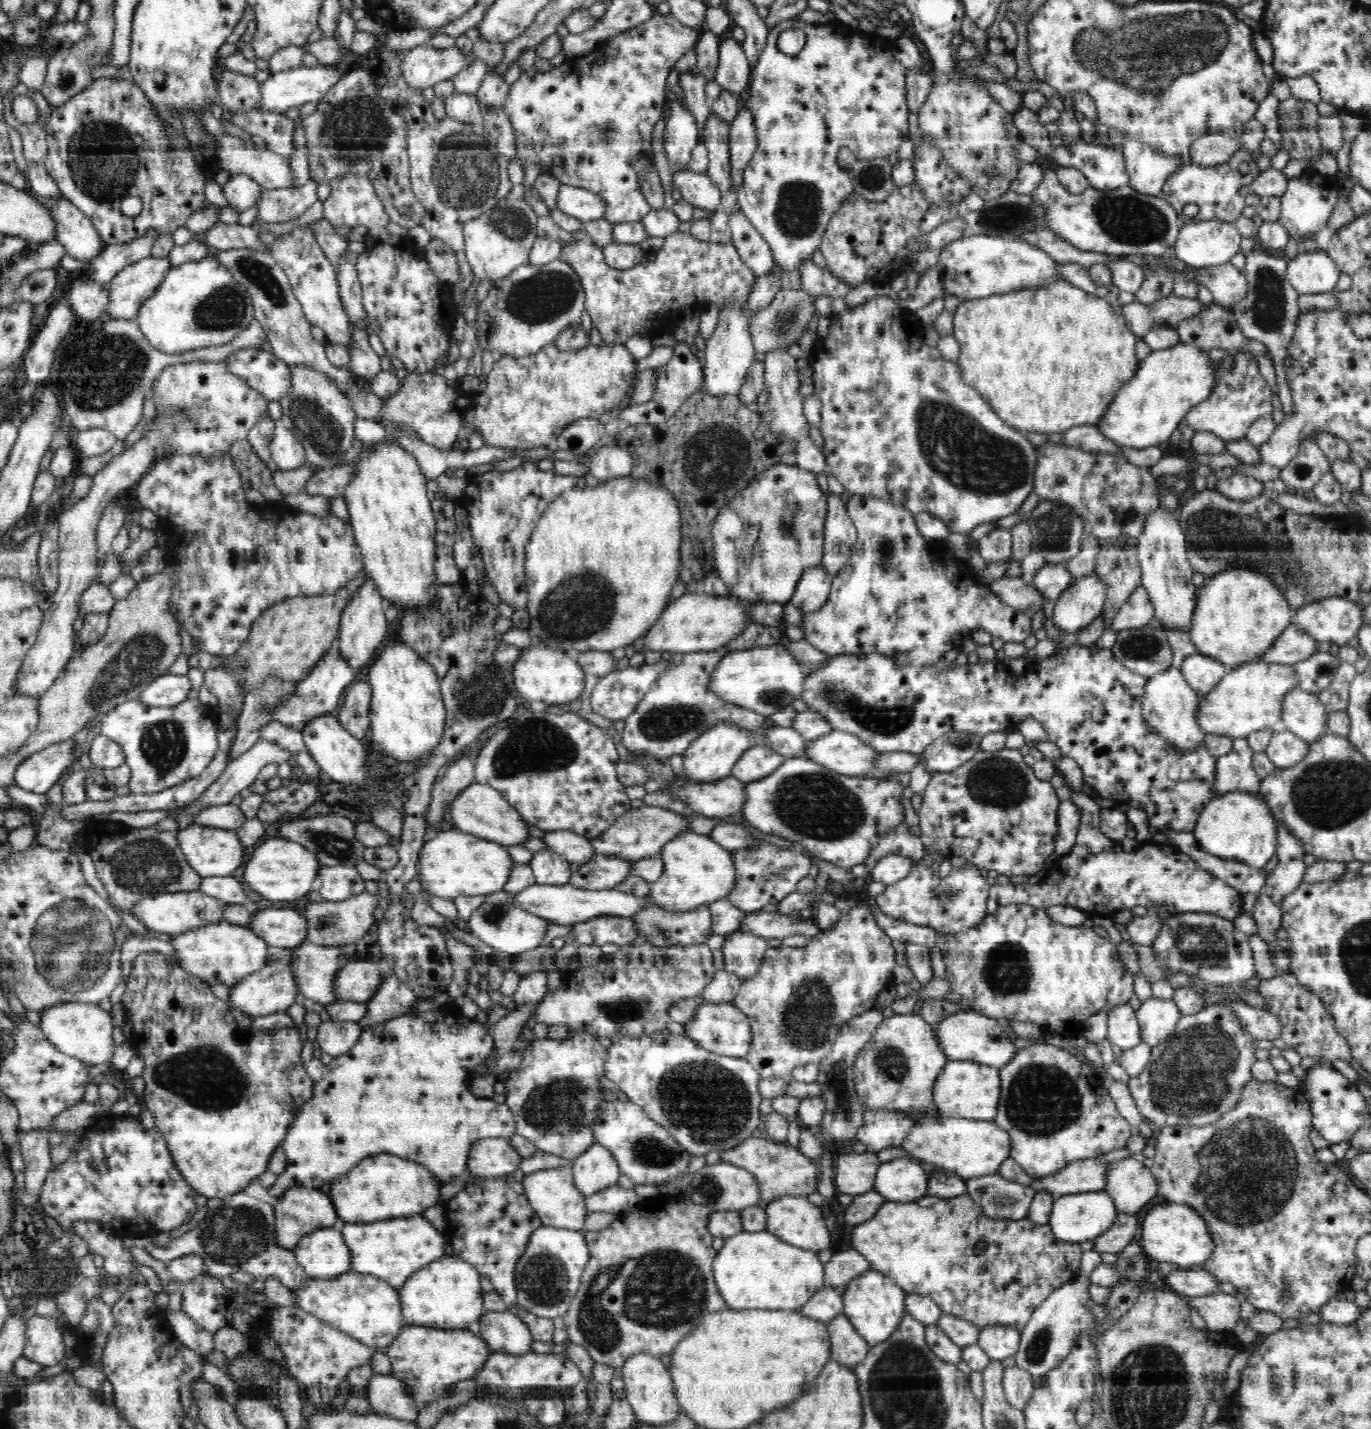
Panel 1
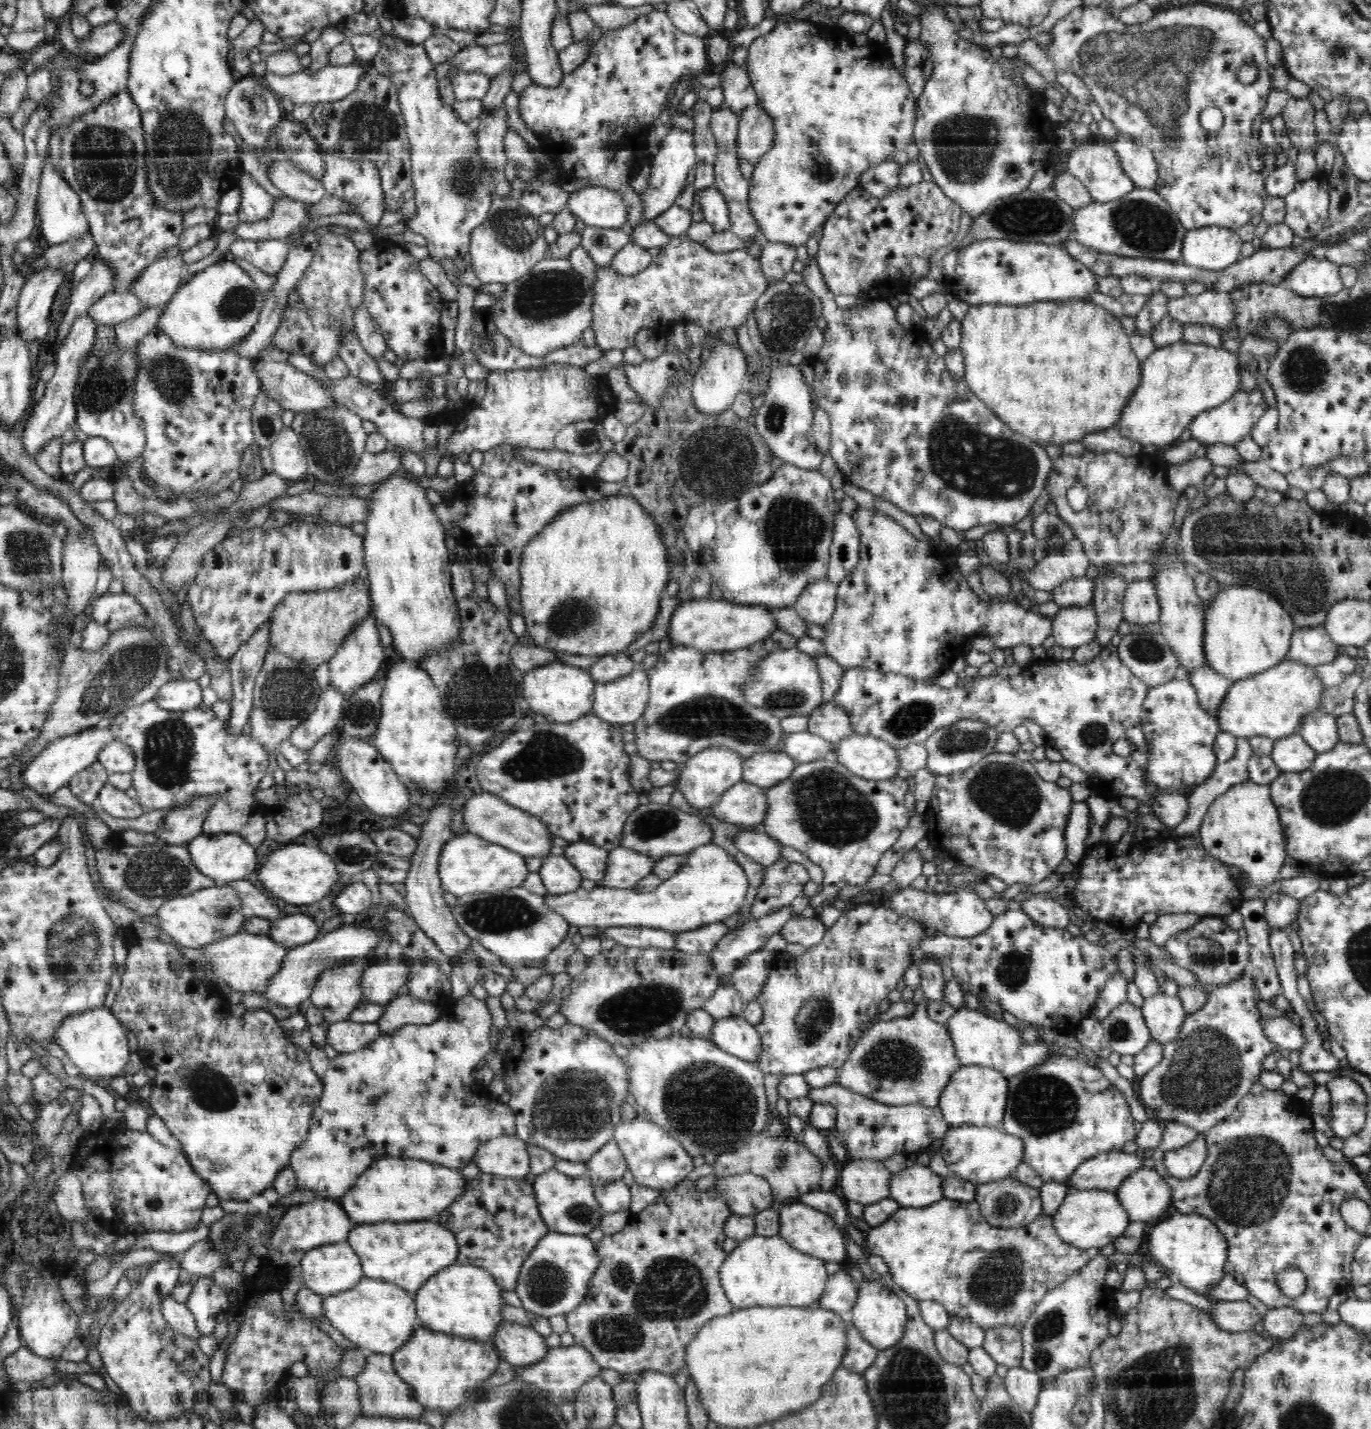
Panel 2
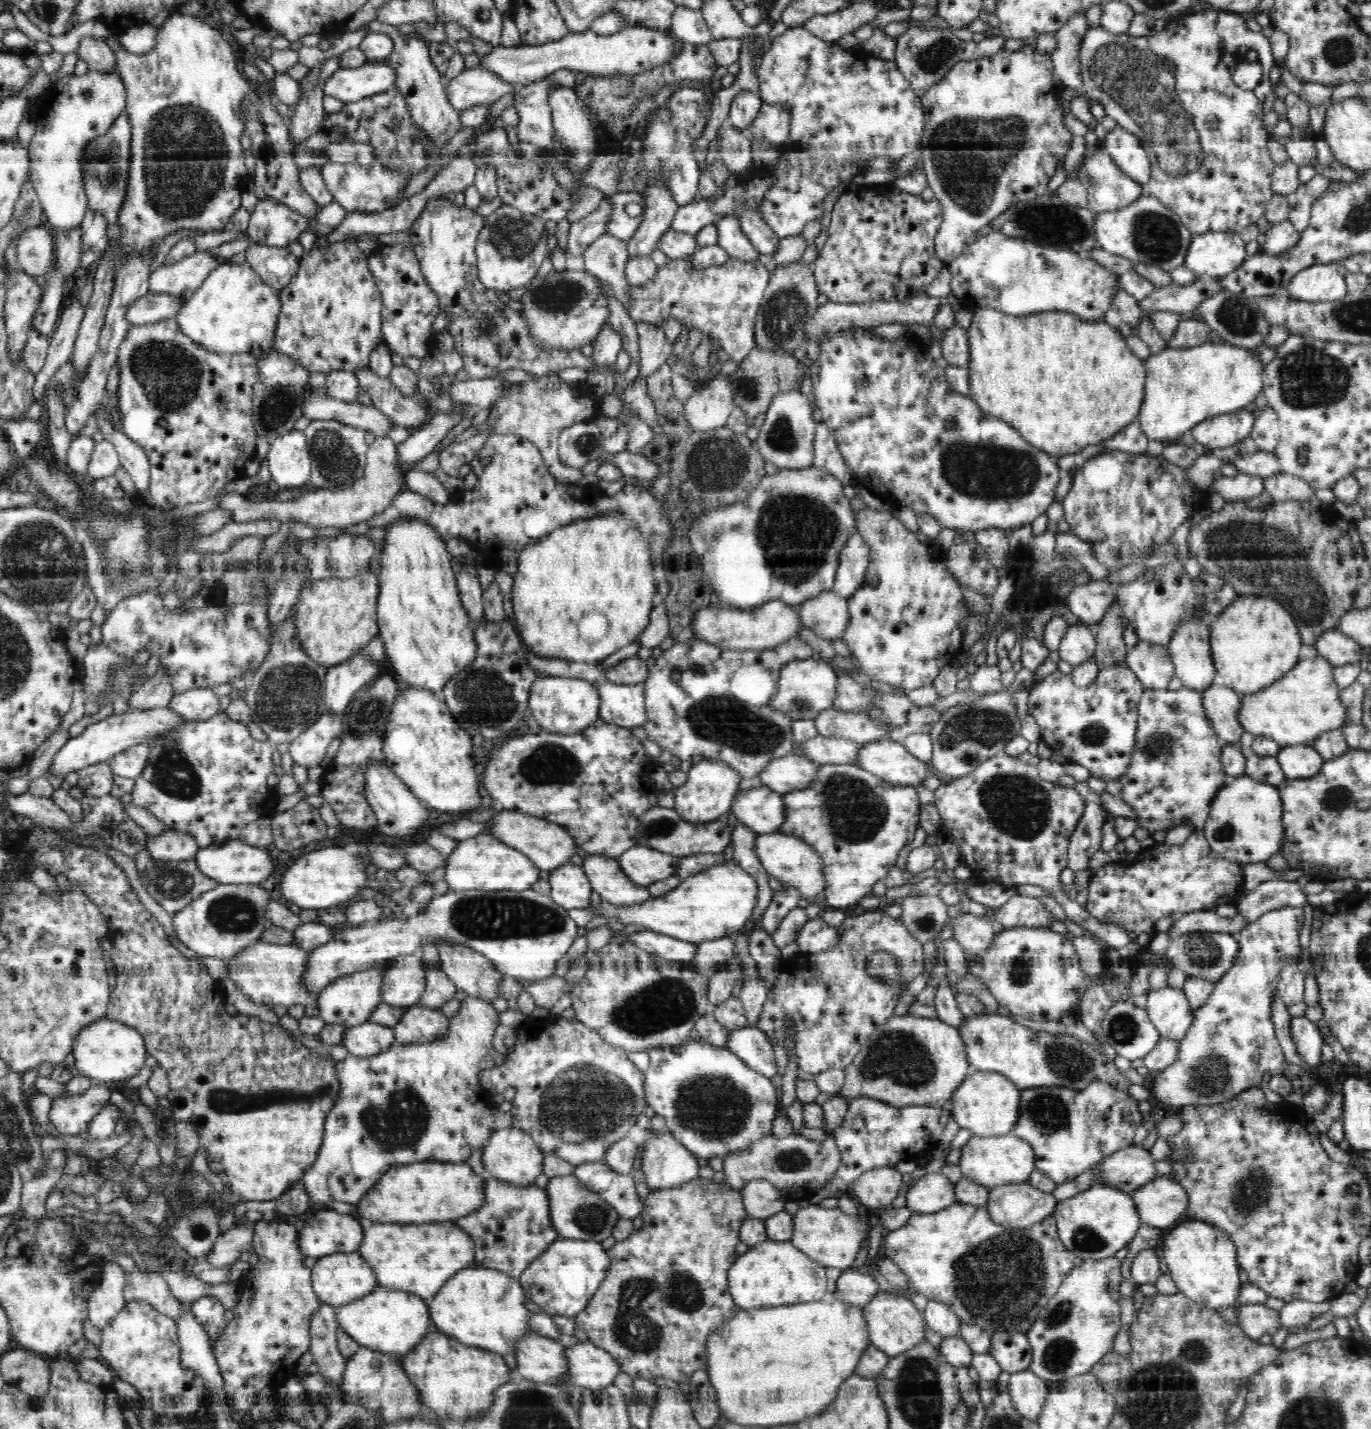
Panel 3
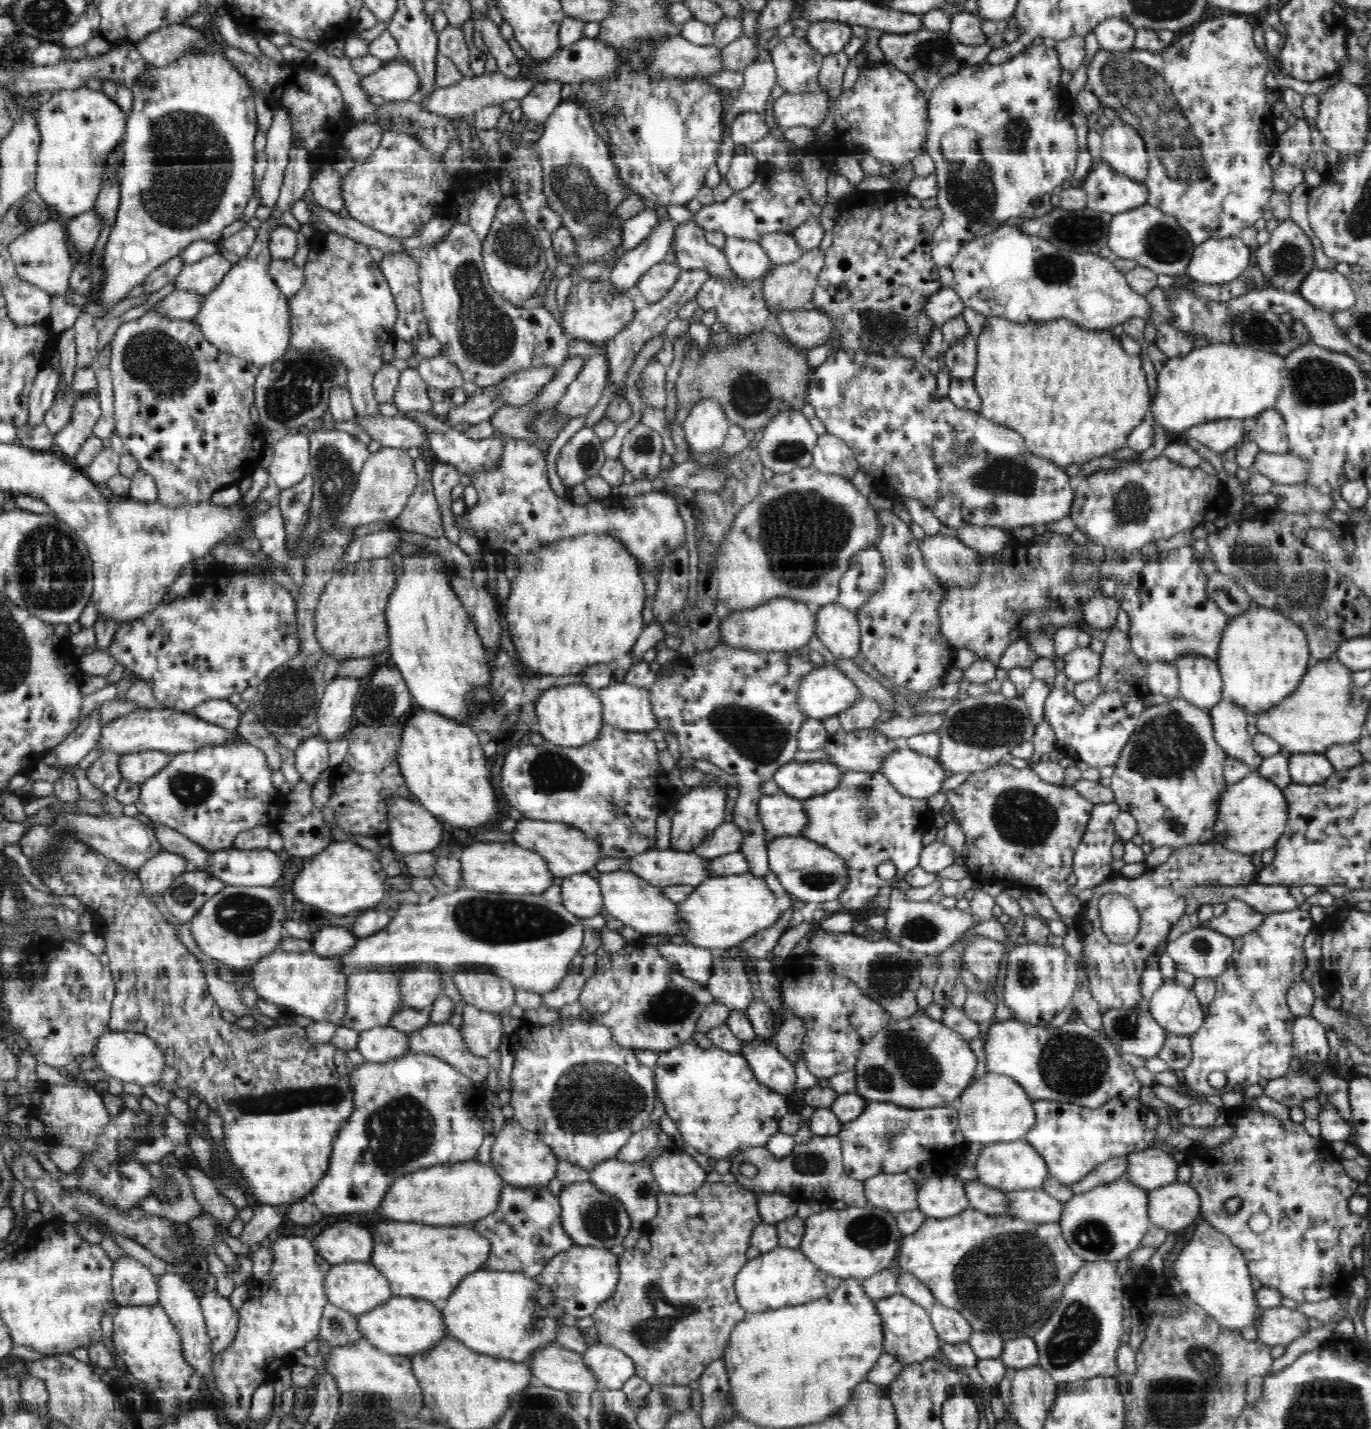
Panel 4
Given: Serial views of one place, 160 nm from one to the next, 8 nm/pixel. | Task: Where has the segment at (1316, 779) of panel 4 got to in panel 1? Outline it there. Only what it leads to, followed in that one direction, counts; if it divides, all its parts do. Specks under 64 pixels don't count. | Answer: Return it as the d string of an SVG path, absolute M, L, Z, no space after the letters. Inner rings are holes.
M1292 731L1273 733L1265 753L1280 768L1290 768L1299 763L1309 751L1309 743Z

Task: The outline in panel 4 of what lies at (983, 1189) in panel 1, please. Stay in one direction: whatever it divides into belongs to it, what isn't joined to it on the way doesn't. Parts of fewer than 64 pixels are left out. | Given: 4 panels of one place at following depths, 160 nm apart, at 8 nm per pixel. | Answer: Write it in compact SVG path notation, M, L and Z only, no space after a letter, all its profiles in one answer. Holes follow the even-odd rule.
M1044 1190L1004 1192L1008 1197L1007 1216L1026 1222L1059 1222L1064 1204L1056 1201Z

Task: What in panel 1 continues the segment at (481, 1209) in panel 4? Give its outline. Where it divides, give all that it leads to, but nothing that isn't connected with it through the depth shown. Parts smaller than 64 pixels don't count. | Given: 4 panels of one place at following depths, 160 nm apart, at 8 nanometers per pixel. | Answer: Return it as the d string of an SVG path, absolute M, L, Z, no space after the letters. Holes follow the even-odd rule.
M382 1153L380 1155L368 1156L367 1159L360 1160L360 1164L356 1164L353 1170L350 1170L348 1174L344 1174L340 1179L336 1183L330 1183L325 1186L325 1190L329 1194L336 1209L340 1224L354 1222L373 1223L374 1220L409 1217L420 1214L429 1206L442 1203L440 1190L443 1184L440 1183L440 1180L437 1180L423 1165L403 1160L395 1155Z

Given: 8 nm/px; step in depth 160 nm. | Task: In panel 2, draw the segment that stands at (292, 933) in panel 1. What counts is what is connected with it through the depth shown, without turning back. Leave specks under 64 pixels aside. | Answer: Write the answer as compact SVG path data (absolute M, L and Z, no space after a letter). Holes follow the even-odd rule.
M294 914L294 916L280 915L276 920L271 920L272 928L267 934L272 940L278 944L283 944L287 948L306 944L316 938L319 926L304 914Z

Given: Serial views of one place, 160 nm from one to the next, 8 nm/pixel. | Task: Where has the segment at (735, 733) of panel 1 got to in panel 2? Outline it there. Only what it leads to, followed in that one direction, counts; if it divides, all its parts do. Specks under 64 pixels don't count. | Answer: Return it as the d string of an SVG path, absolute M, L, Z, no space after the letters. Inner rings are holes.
M710 747L691 756L685 762L684 769L679 775L678 789L682 793L684 800L691 806L697 808L708 808L718 802L720 796L734 784L743 781L744 758L738 752L724 747Z

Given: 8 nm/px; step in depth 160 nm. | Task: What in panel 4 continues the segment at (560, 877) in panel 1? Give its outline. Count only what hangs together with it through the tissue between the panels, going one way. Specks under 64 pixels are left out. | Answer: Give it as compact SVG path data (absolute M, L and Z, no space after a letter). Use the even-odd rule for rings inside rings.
M588 872L564 877L560 888L561 905L581 920L591 918L603 910L599 882L596 878L590 877Z

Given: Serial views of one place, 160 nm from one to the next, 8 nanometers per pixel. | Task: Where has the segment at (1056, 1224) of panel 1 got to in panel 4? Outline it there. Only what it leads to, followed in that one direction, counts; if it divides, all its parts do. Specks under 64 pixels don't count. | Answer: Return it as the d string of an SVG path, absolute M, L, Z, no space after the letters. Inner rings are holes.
M1120 1178L1093 1190L1076 1194L1064 1203L1059 1225L1067 1245L1085 1262L1118 1261L1127 1258L1129 1254L1141 1247L1141 1240L1148 1232L1151 1224L1148 1216L1148 1192L1124 1178Z

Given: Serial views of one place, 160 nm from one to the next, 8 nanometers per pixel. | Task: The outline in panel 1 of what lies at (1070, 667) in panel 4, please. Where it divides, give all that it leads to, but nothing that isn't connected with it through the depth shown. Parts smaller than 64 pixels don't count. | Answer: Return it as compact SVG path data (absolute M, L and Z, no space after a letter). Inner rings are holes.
M1093 571L1076 579L1055 600L1053 622L1066 633L1077 633L1103 612L1106 583Z

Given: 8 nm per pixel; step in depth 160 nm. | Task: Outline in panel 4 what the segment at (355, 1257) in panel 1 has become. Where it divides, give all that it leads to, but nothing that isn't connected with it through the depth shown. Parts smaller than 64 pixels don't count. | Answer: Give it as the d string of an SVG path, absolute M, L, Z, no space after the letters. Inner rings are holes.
M384 1222L372 1236L370 1263L388 1279L392 1294L430 1302L446 1300L466 1275L483 1268L491 1251L491 1242L467 1225L450 1228Z

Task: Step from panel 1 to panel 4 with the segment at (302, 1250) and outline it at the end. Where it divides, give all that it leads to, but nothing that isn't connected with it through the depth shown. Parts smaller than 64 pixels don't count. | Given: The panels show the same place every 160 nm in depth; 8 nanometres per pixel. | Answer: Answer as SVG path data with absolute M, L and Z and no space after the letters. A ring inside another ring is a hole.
M366 1262L332 1264L328 1274L324 1277L323 1283L328 1303L356 1316L371 1311L371 1308L379 1307L393 1295L388 1279L371 1263Z

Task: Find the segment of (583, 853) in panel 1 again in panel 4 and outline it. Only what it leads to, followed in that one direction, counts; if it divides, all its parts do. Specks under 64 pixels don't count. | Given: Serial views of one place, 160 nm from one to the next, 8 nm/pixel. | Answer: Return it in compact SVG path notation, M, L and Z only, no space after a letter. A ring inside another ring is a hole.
M625 868L611 873L601 873L597 881L602 891L603 907L607 912L642 935L682 935L682 928L688 926L680 921L677 903L664 896L663 887L652 886L652 883L646 882Z

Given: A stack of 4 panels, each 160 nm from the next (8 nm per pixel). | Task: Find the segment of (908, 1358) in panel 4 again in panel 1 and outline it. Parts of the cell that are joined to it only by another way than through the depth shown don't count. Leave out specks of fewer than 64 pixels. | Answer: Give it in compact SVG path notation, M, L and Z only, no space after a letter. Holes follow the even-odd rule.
M868 1270L853 1278L843 1293L842 1314L854 1325L854 1328L870 1345L884 1343L900 1324L905 1312L907 1293L891 1279L876 1270Z

